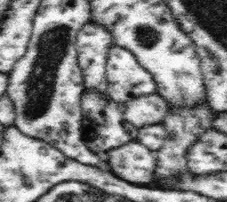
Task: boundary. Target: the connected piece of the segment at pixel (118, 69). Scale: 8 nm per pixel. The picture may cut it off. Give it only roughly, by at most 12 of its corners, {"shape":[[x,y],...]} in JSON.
{"shape":[[114,44],[107,95],[119,104],[156,94],[156,81],[130,50]]}

